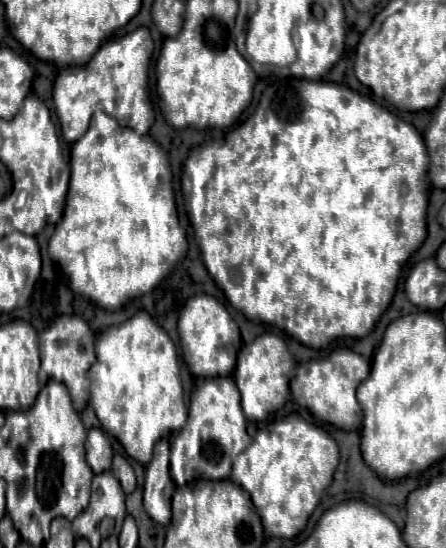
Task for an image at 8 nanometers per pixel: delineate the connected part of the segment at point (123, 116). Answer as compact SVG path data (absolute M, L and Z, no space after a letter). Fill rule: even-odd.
M139 28L127 36L109 40L97 50L93 60L81 68L65 68L57 74L53 85L53 104L61 122L65 142L79 140L89 126L95 110L113 116L121 126L143 136L153 124L153 108L147 100L147 66L153 52L153 40L147 28Z

